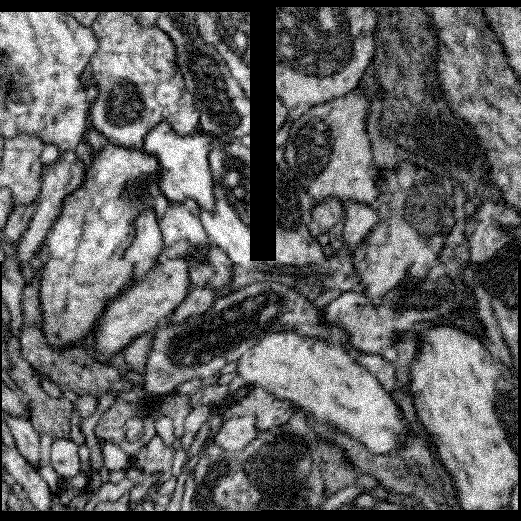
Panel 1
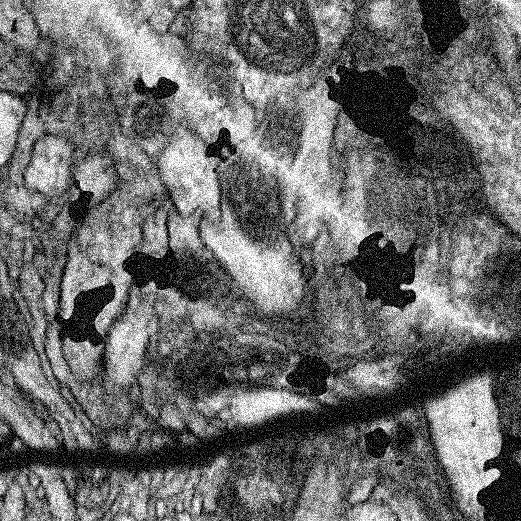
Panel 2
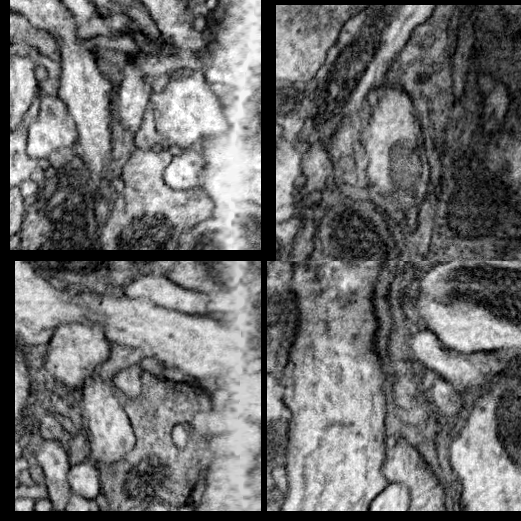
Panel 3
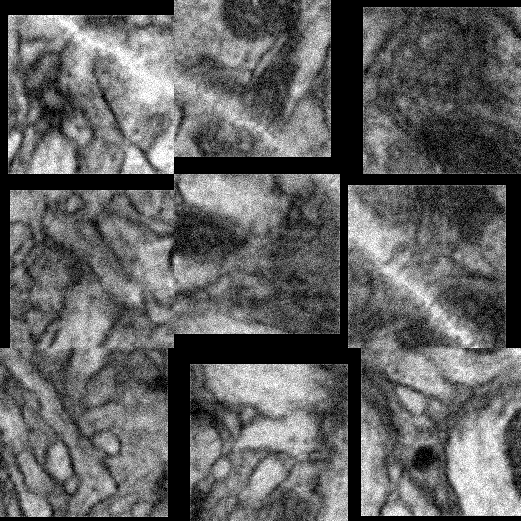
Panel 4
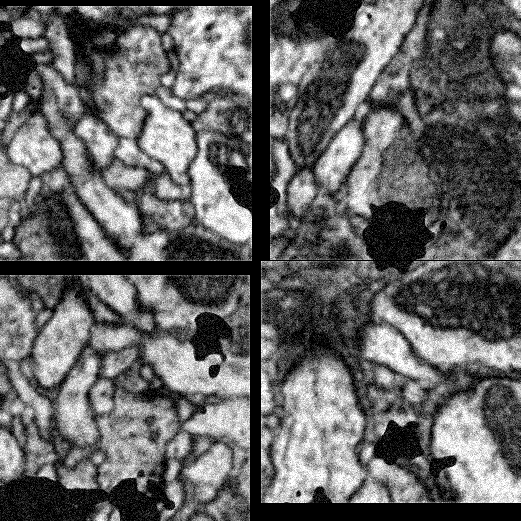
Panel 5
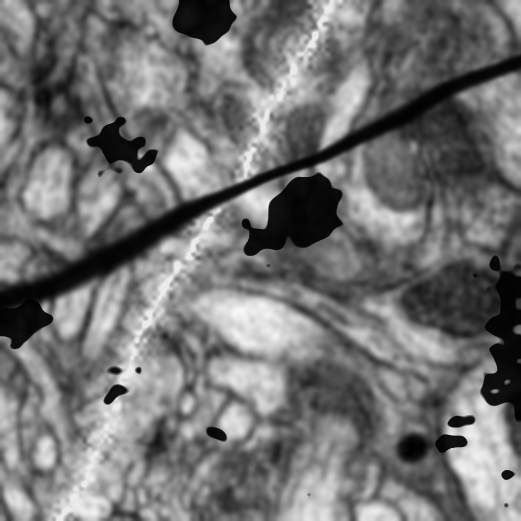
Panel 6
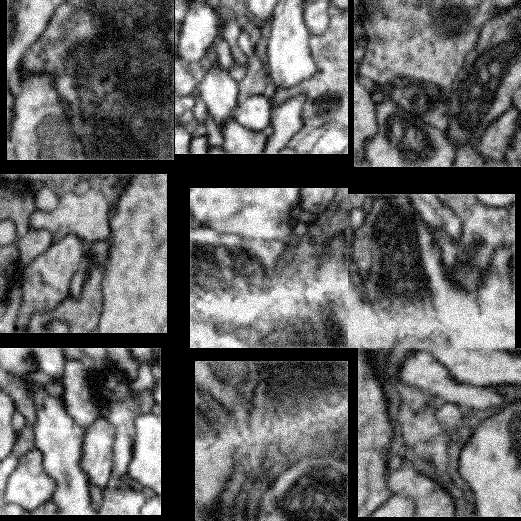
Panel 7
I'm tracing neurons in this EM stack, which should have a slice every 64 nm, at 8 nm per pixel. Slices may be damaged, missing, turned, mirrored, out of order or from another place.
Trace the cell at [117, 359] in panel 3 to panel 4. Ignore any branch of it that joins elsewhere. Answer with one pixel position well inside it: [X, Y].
[162, 346]

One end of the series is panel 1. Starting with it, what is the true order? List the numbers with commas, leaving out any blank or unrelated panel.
1, 2, 6, 4, 5, 7, 3

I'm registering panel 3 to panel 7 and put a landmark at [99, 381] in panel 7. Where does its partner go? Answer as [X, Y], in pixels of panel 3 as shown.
[139, 42]

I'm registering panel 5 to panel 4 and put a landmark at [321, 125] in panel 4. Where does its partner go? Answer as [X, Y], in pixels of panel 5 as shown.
[355, 164]

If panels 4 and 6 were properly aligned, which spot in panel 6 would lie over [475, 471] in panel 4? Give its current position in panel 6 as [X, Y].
[480, 459]

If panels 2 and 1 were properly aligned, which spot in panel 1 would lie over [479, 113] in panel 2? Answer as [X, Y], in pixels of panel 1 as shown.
[495, 105]

